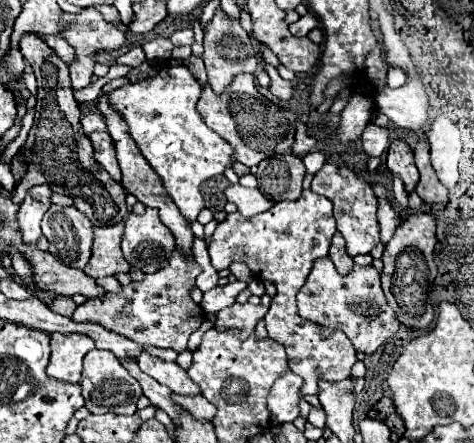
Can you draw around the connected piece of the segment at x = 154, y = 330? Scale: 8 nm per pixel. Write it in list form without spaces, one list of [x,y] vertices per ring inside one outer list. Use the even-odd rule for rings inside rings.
[[[179,251],[173,253],[171,263],[153,275],[145,275],[143,281],[131,283],[123,287],[119,295],[109,293],[105,299],[87,299],[83,305],[75,309],[71,315],[73,321],[87,321],[99,323],[109,331],[125,335],[139,345],[155,345],[155,347],[169,347],[181,353],[187,349],[189,335],[205,321],[203,309],[189,299],[189,287],[195,285],[195,277],[199,275],[201,267],[189,259],[185,259]]]

